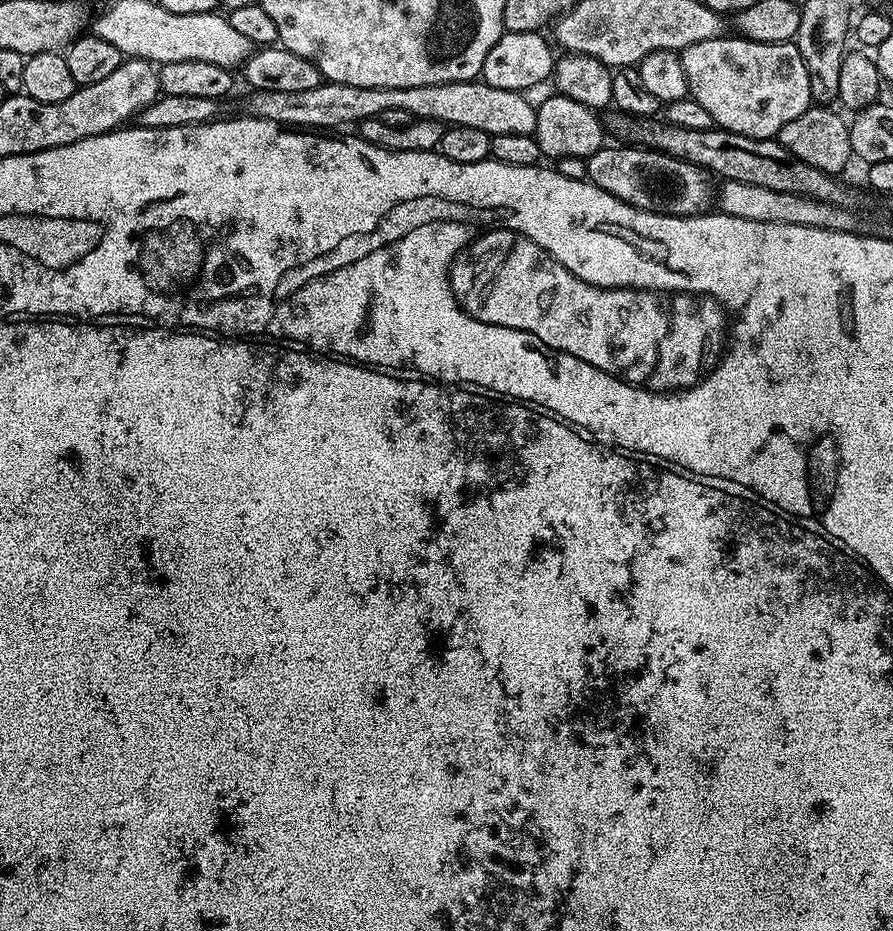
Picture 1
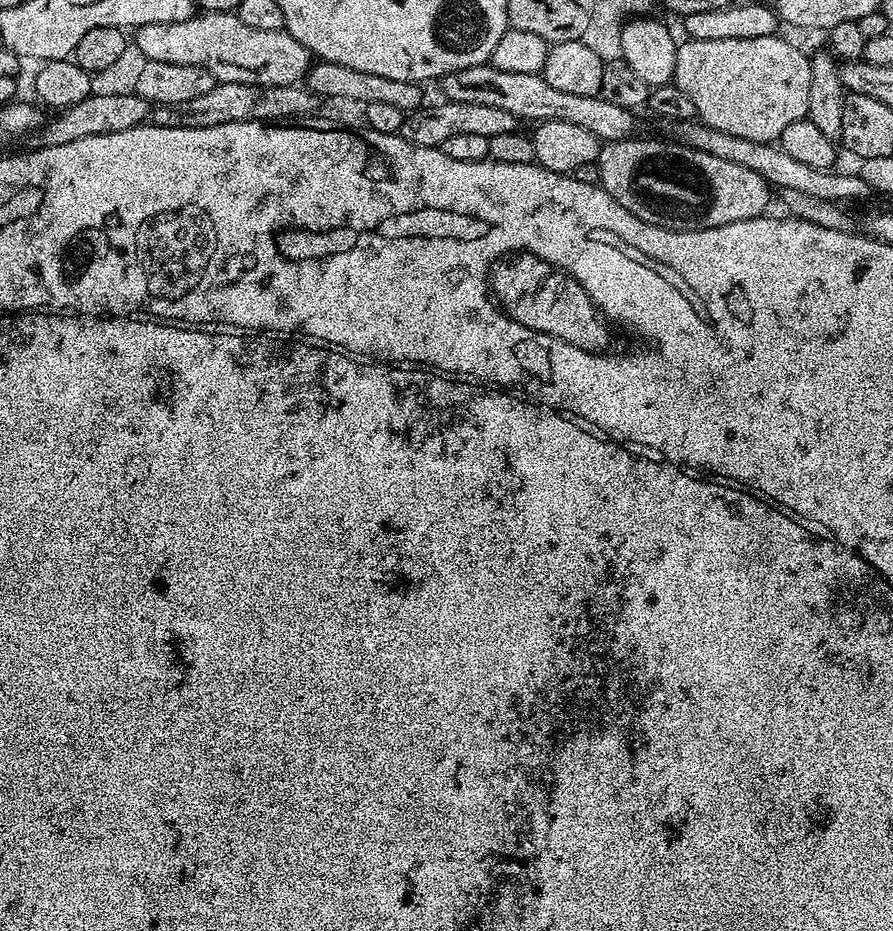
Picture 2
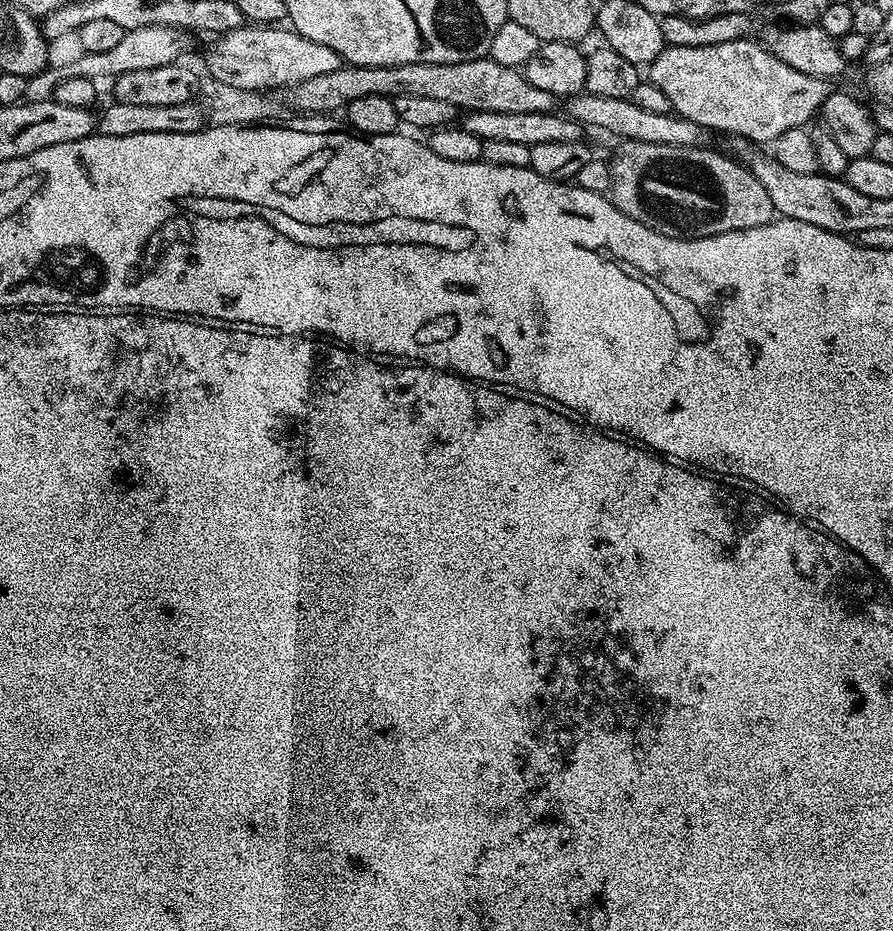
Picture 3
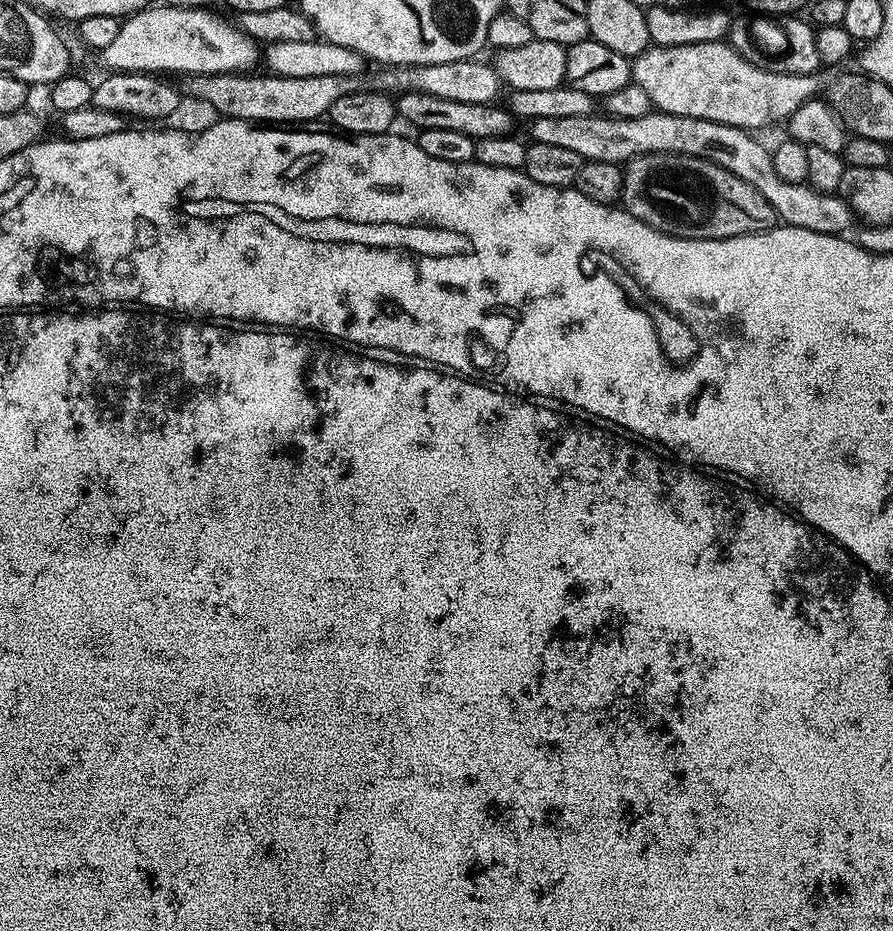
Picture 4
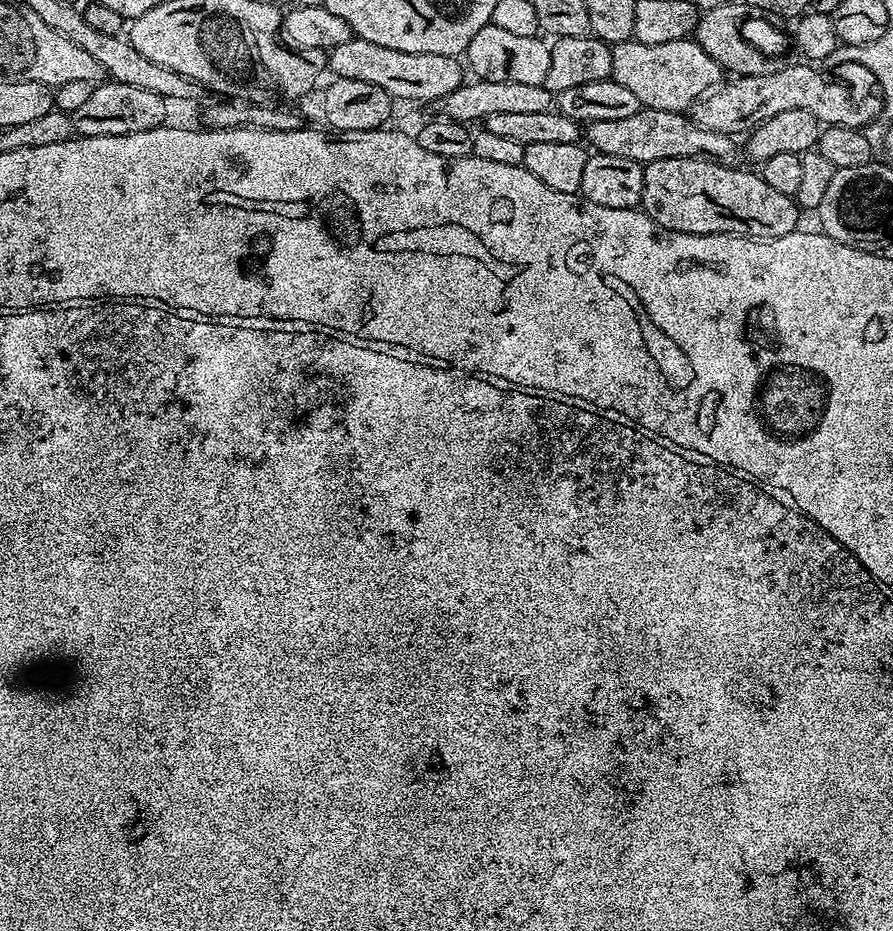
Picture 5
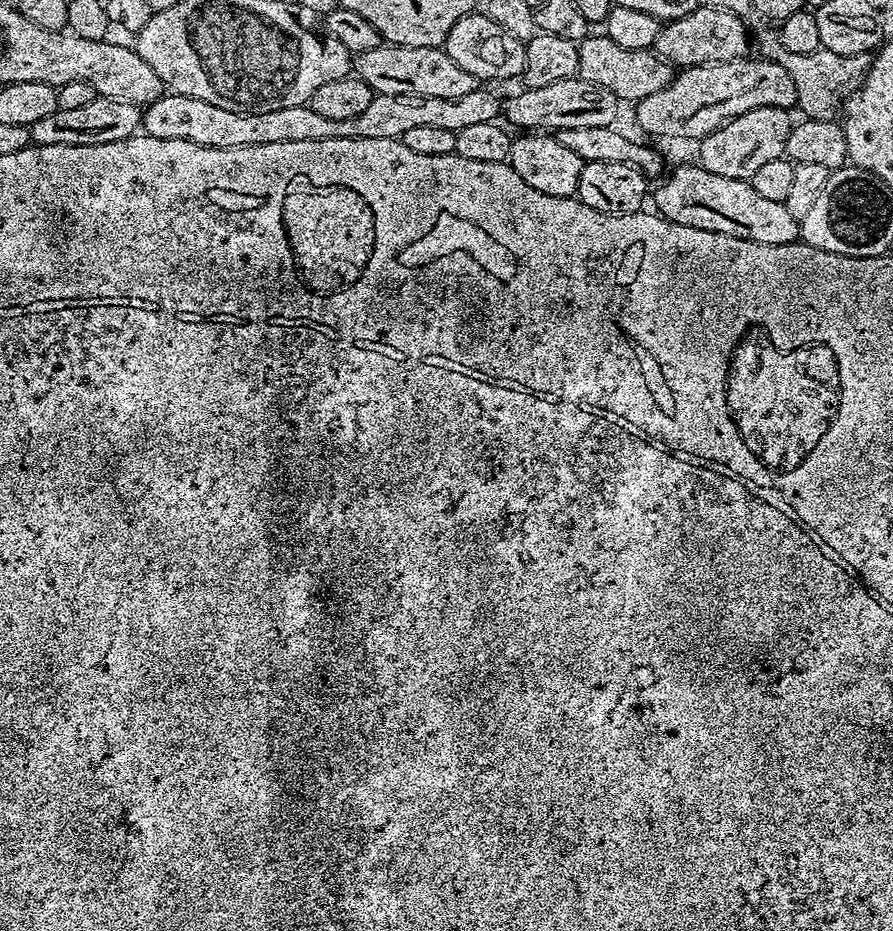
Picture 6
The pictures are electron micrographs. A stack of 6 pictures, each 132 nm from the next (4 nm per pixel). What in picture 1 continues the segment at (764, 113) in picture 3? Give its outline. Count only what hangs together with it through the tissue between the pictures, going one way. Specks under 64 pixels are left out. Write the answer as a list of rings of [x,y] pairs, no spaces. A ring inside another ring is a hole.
[[[703,40],[686,46],[679,53],[682,70],[686,74],[688,95],[698,101],[710,113],[713,125],[734,134],[746,134],[746,138],[770,140],[779,137],[782,126],[798,118],[807,108],[813,107],[810,92],[810,74],[806,74],[806,62],[798,54],[795,43],[767,44],[753,40]]]

